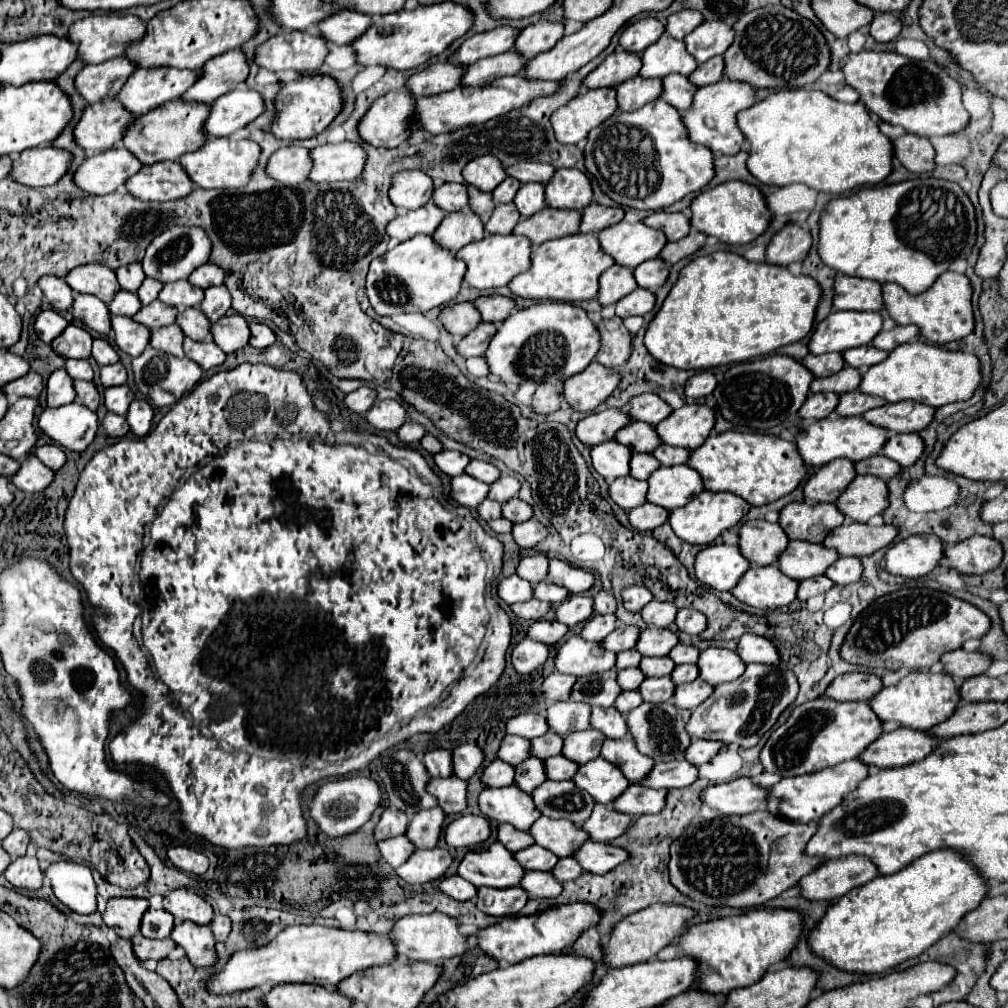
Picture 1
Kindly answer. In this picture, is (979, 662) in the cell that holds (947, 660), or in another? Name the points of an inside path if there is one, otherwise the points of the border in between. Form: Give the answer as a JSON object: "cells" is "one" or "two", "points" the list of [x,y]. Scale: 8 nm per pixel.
{"cells":"one","points":[[963,661]]}

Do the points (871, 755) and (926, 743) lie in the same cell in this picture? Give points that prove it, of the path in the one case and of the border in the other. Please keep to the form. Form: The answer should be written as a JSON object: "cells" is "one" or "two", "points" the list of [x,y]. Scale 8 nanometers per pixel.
{"cells":"one","points":[[890,751],[904,740]]}

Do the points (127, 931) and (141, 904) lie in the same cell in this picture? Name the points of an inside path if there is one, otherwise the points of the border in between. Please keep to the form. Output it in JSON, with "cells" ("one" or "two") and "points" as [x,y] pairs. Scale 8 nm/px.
{"cells":"one","points":[[130,918]]}

